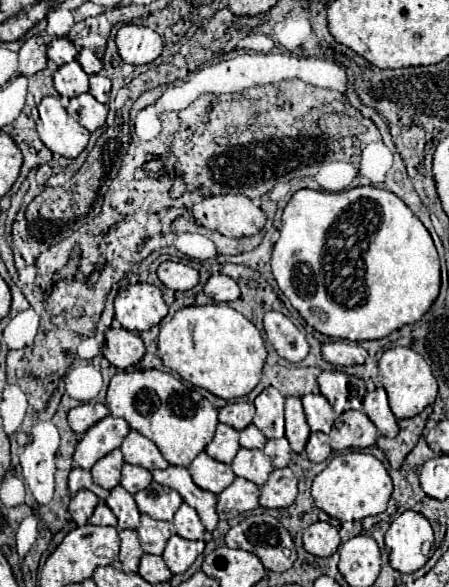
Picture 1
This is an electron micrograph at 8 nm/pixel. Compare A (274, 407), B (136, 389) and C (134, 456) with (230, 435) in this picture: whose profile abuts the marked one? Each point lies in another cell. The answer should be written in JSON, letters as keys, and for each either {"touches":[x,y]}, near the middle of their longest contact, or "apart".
{"A":"apart","B":{"touches":[212,437]},"C":"apart"}

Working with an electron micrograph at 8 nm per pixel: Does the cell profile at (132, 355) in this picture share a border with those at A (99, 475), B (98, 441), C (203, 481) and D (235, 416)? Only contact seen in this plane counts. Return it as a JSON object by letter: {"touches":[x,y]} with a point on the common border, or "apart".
{"A":"apart","B":"apart","C":"apart","D":"apart"}

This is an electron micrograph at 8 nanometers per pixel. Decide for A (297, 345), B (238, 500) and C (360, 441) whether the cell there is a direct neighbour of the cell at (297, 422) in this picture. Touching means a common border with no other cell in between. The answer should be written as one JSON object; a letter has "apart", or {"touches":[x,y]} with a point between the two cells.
{"A":"apart","B":"apart","C":"apart"}

